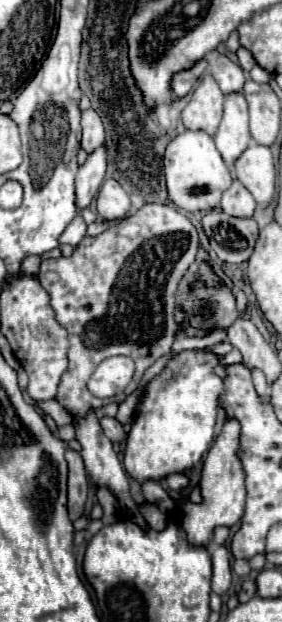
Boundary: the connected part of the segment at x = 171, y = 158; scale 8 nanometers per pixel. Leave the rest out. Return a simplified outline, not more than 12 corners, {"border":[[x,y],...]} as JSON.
{"border":[[183,131],[165,149],[169,199],[193,213],[231,185],[215,141]]}

